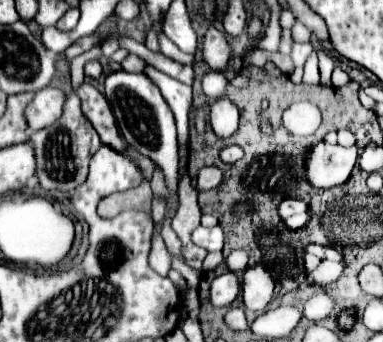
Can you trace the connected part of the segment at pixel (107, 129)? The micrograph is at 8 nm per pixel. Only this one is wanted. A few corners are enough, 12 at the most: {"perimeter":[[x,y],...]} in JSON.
{"perimeter":[[86,82],[78,90],[82,112],[102,144],[122,152],[106,98]]}

